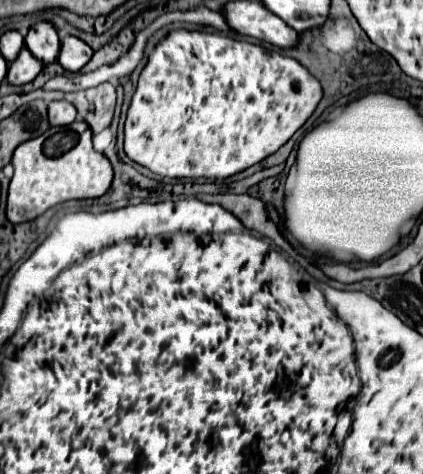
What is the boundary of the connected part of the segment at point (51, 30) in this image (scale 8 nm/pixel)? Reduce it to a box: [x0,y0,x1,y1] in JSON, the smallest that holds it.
[26,22,60,64]

